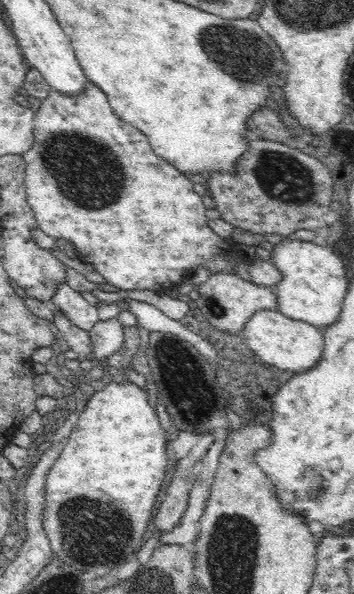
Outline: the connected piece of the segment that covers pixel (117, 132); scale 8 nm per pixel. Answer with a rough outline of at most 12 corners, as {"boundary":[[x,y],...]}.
{"boundary":[[50,90],[37,226],[119,291],[182,284],[222,238],[108,95]]}

